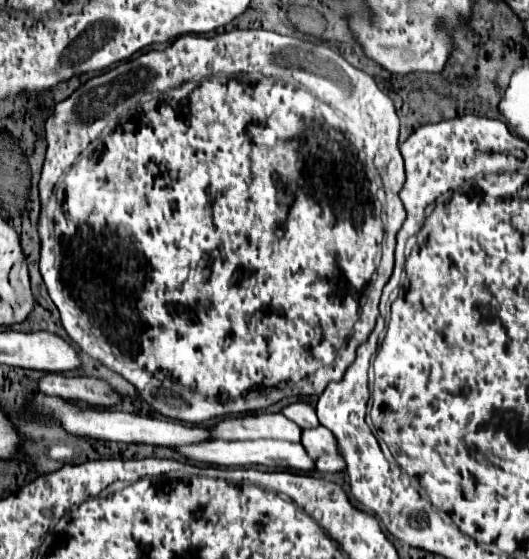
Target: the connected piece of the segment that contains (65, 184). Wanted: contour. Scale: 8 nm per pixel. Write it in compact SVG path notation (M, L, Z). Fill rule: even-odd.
M236 29L230 33L216 35L216 37L184 35L184 37L178 37L172 45L168 45L162 51L142 53L130 61L116 65L114 69L108 69L102 75L92 77L90 81L80 85L68 99L60 101L44 125L44 131L46 131L44 137L46 137L48 149L46 149L42 179L40 179L38 187L40 187L40 193L54 193L56 205L52 211L42 211L40 219L38 219L38 233L40 233L40 241L42 241L40 273L42 273L44 285L48 289L52 303L60 311L60 319L62 319L66 333L80 347L82 353L86 353L96 363L108 367L110 371L116 371L128 383L132 383L136 387L136 391L140 393L140 397L148 405L152 405L158 413L162 413L164 417L170 417L170 419L186 421L186 423L202 423L202 421L208 421L212 417L266 409L266 407L278 403L280 399L292 397L292 395L296 395L296 397L298 395L322 395L324 387L330 381L340 381L344 377L348 365L356 357L358 345L364 343L368 339L370 331L374 329L374 323L378 319L378 299L380 299L380 293L382 293L393 271L396 235L407 216L403 203L398 197L398 191L406 179L404 160L398 151L398 127L400 127L400 119L396 115L392 99L385 92L380 91L376 81L368 73L352 67L342 55L338 55L336 51L332 51L324 45L314 45L310 41L302 41L296 37L284 37L284 35L278 35L274 31L264 31L264 29L260 29L260 31Z

